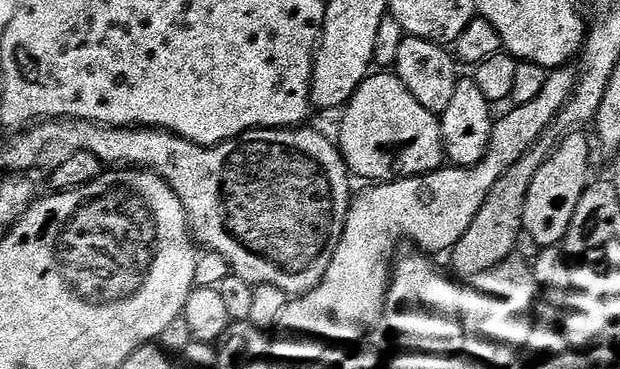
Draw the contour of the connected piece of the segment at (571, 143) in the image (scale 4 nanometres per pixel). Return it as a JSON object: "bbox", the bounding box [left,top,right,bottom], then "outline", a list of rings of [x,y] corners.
{"bbox":[522,129,593,248],"outline":[[[579,129],[560,140],[558,146],[552,150],[552,155],[546,157],[542,169],[538,169],[538,173],[534,173],[534,181],[530,181],[530,193],[526,193],[526,205],[522,209],[523,234],[527,238],[529,235],[536,242],[537,248],[559,247],[563,244],[565,237],[568,236],[570,221],[574,221],[574,212],[578,209],[578,201],[582,201],[582,193],[586,193],[590,180],[593,178],[593,176],[591,177],[592,147],[588,144],[588,139],[584,134],[585,132]]]}

